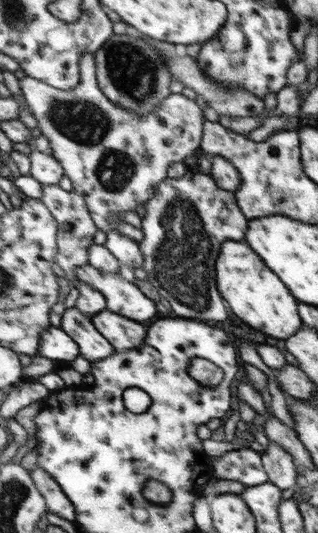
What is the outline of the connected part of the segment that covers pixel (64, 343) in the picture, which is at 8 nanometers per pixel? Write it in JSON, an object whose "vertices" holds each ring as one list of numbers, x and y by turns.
{"vertices":[[51,325,42,335,39,354,51,361,75,361,81,355,79,344,61,327]]}

